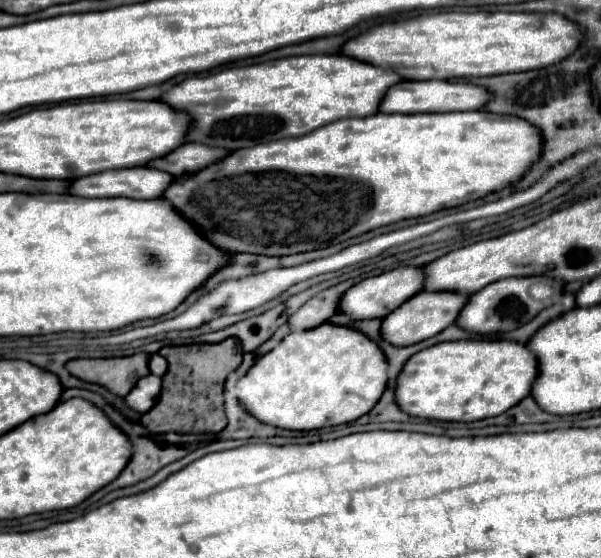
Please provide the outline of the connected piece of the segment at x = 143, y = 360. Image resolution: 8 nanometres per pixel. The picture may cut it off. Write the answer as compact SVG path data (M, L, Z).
M144 352L124 358L102 358L102 360L82 358L70 360L66 368L80 380L106 386L110 392L126 396L142 376L150 374L148 358L150 354Z

